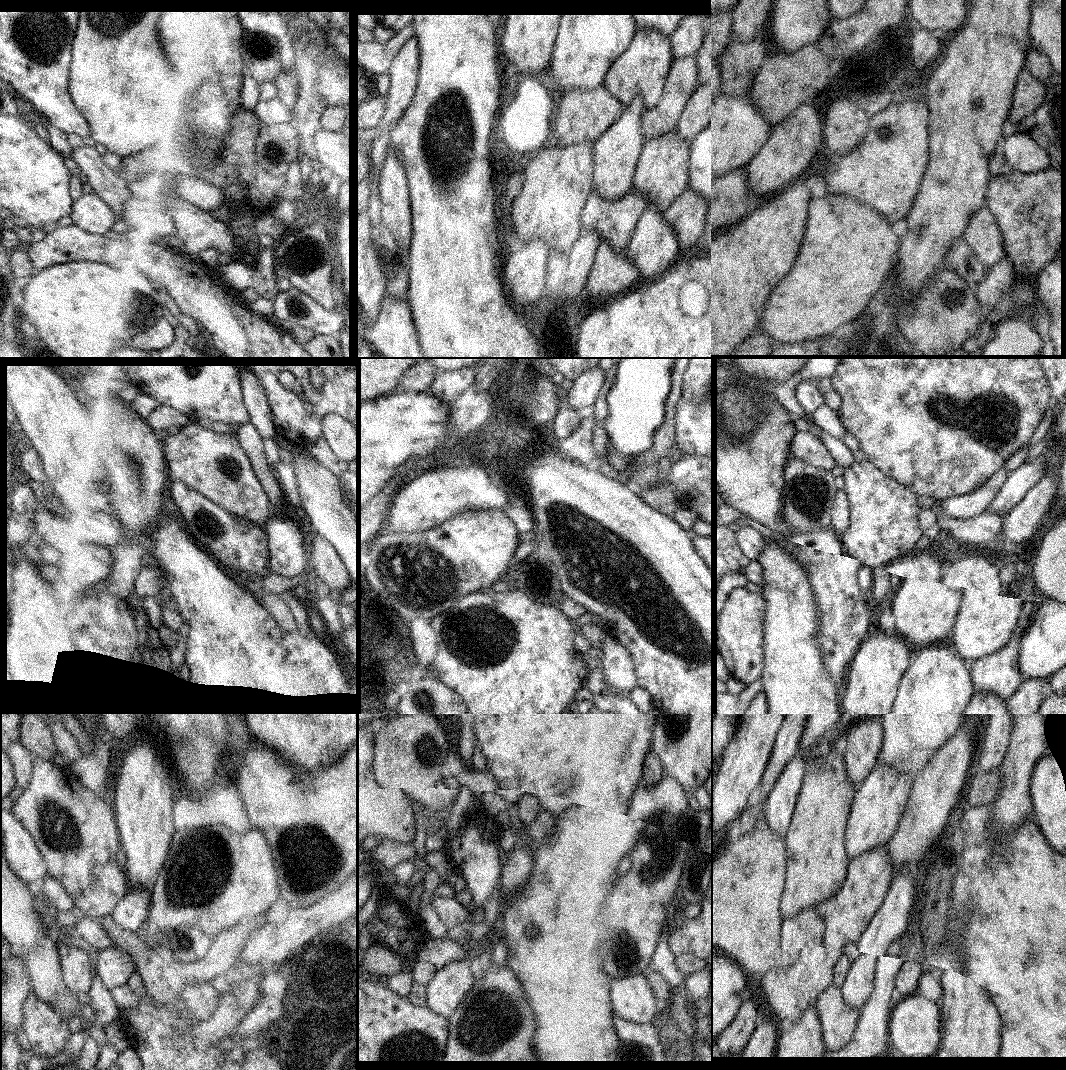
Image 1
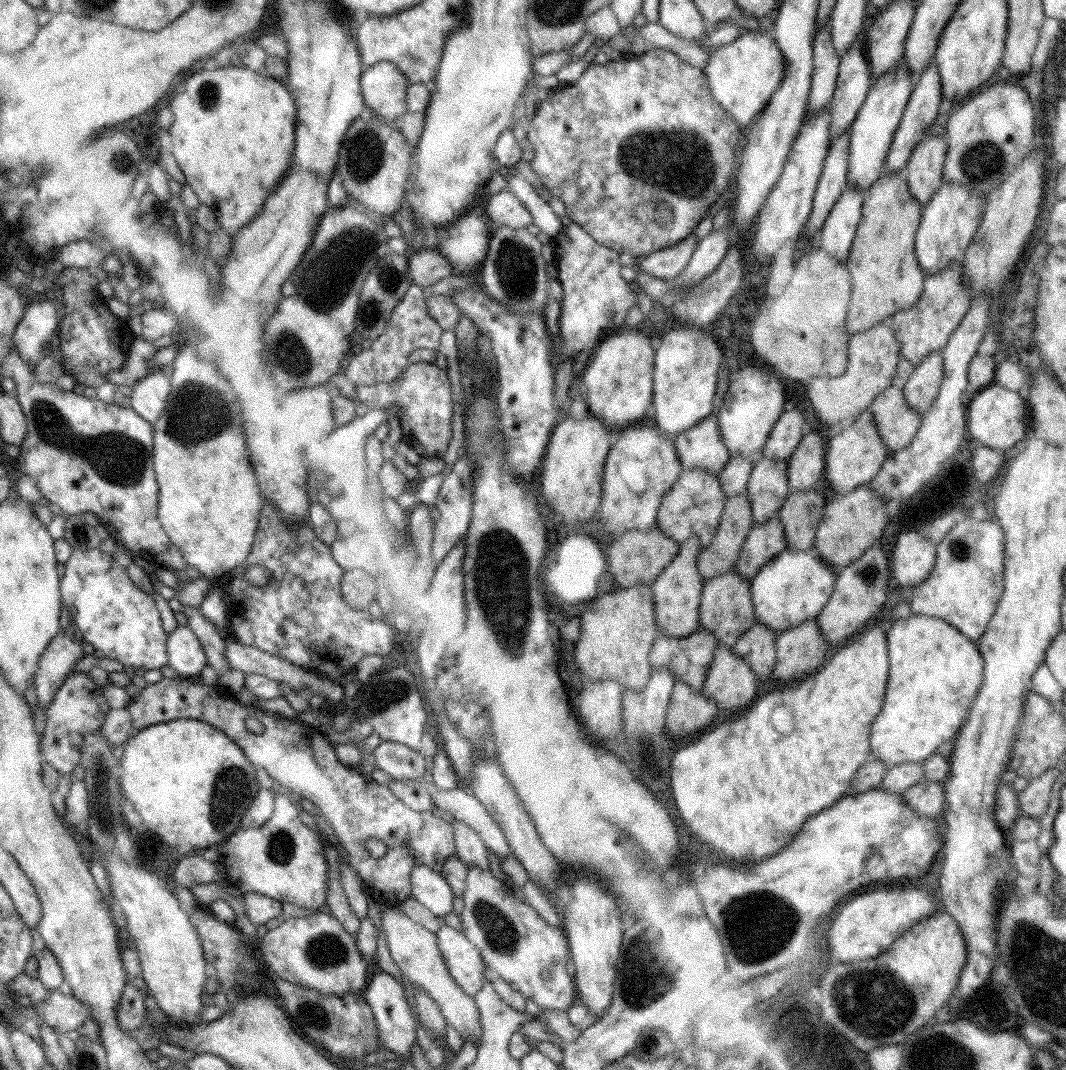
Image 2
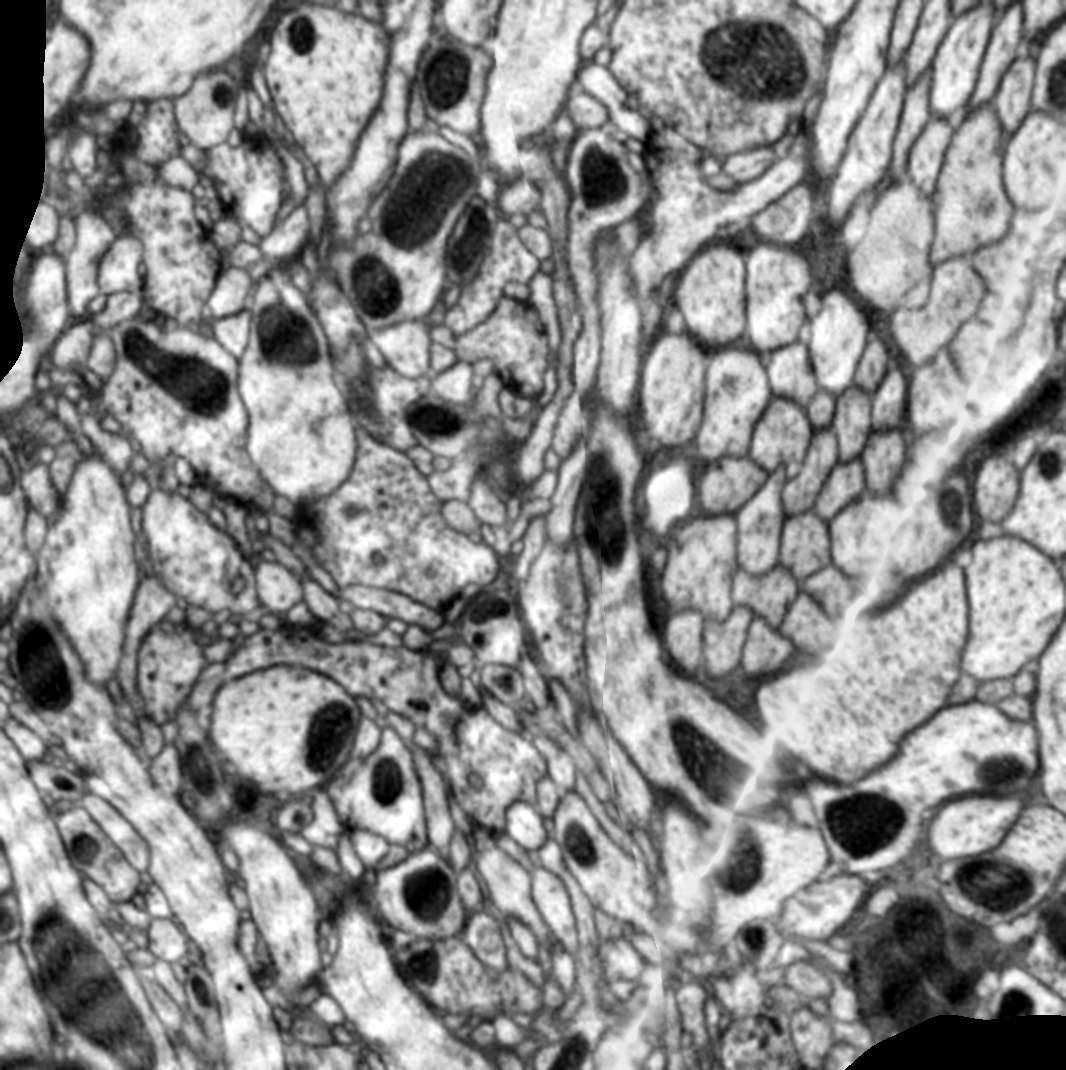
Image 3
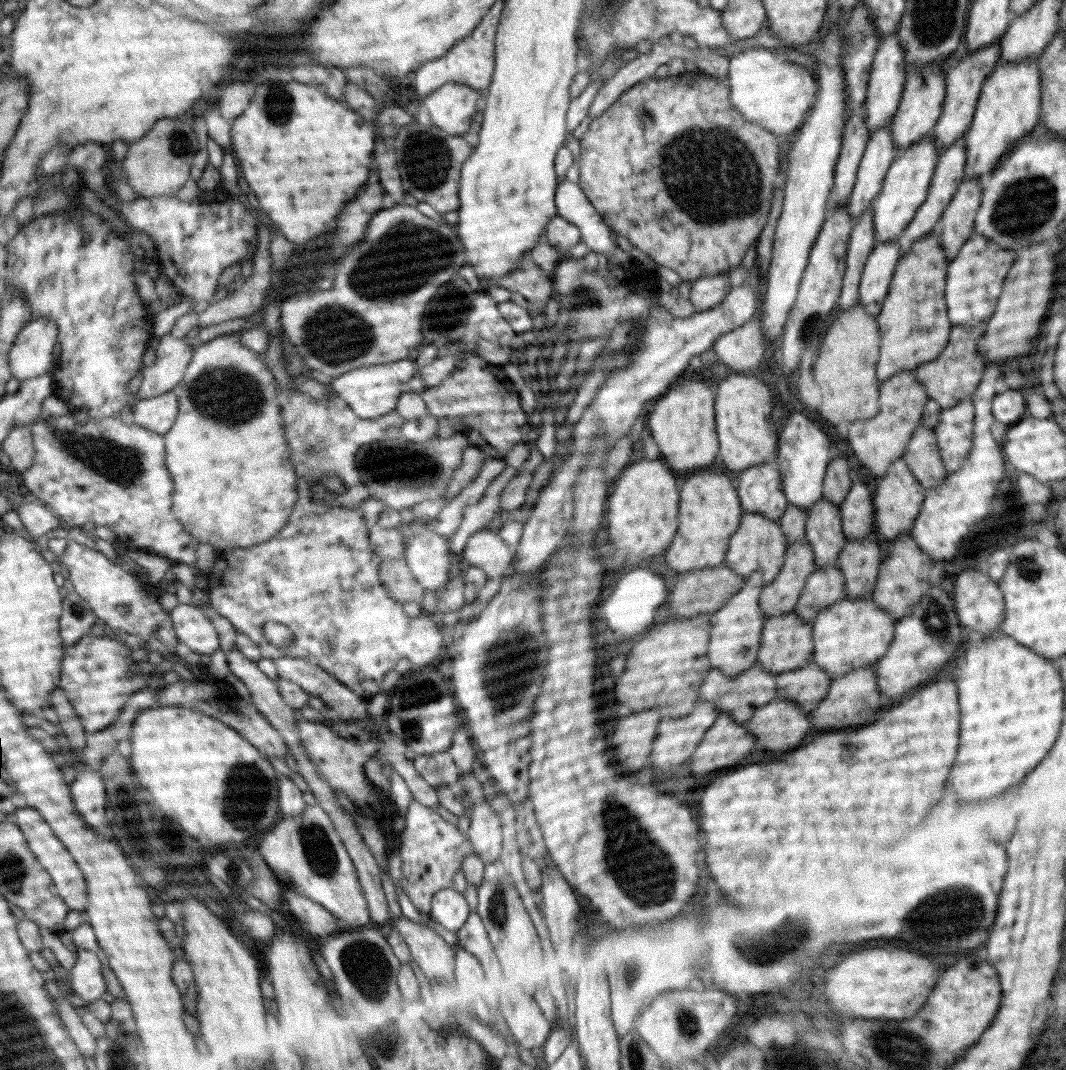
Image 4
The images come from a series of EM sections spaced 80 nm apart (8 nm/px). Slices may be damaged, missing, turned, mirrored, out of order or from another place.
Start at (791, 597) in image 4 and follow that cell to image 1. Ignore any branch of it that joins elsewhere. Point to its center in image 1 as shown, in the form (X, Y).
(663, 118)

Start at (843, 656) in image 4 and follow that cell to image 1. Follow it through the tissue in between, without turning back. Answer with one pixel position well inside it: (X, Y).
(724, 137)

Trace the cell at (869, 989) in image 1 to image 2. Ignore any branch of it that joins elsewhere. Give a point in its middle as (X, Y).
(924, 384)

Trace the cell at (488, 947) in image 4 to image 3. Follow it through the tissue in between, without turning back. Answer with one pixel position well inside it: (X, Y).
(565, 1068)

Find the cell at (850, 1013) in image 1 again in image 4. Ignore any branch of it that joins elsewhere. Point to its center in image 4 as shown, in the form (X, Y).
(923, 457)

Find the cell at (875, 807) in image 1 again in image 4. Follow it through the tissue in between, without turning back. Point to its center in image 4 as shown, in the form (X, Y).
(975, 279)

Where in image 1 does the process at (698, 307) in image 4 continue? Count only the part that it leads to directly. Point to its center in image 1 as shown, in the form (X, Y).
(966, 507)

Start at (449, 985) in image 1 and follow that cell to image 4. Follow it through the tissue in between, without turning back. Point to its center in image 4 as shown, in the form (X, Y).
(158, 413)

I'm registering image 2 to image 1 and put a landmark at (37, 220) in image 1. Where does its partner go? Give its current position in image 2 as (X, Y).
(133, 668)

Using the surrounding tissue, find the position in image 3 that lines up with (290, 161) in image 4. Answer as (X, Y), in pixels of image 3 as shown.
(318, 91)

